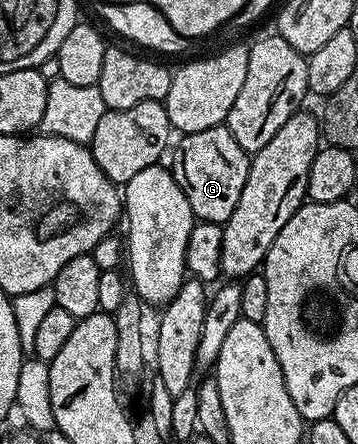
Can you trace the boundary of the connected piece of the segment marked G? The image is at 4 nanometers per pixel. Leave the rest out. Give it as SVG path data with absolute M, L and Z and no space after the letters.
M225 123L207 127L207 131L186 133L180 140L171 164L173 178L179 183L183 195L187 195L187 203L191 203L191 211L197 221L210 221L224 226L225 221L231 219L231 211L235 211L235 203L239 203L239 195L243 195L243 183L247 183L249 174L250 154L245 153L239 143L235 143L235 135L231 135Z

